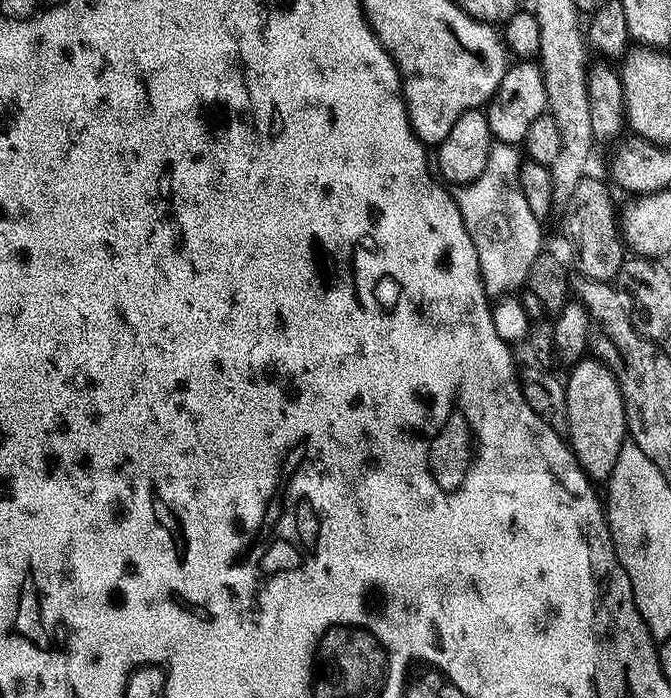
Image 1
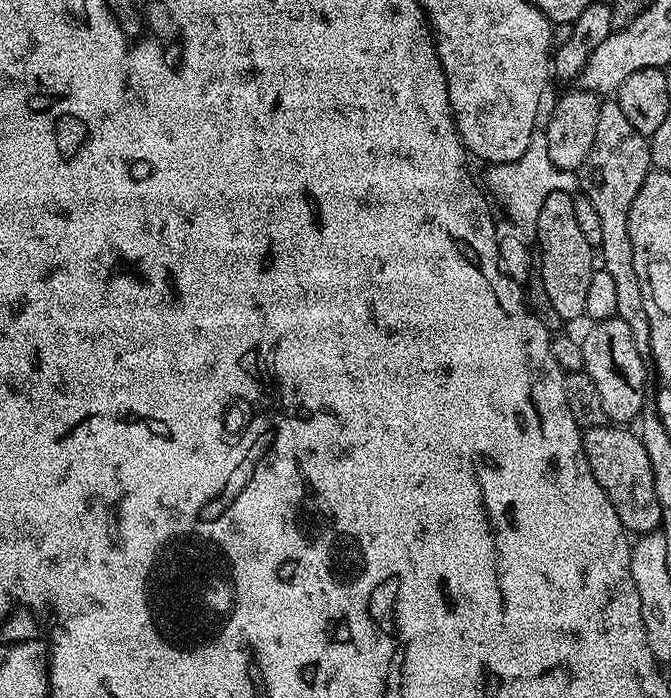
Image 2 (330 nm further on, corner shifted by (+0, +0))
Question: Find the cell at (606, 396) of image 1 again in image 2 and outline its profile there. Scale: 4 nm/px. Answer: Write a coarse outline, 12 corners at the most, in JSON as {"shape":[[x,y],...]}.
{"shape":[[619,318],[582,336],[584,371],[605,417],[631,425],[644,405],[645,353]]}

